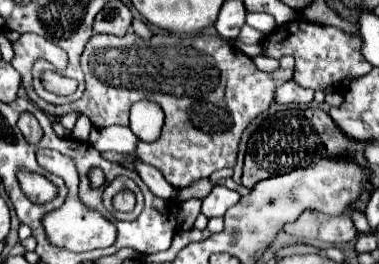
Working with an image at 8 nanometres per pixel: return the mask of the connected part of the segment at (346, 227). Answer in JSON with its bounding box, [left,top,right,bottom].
[285,209,357,243]

